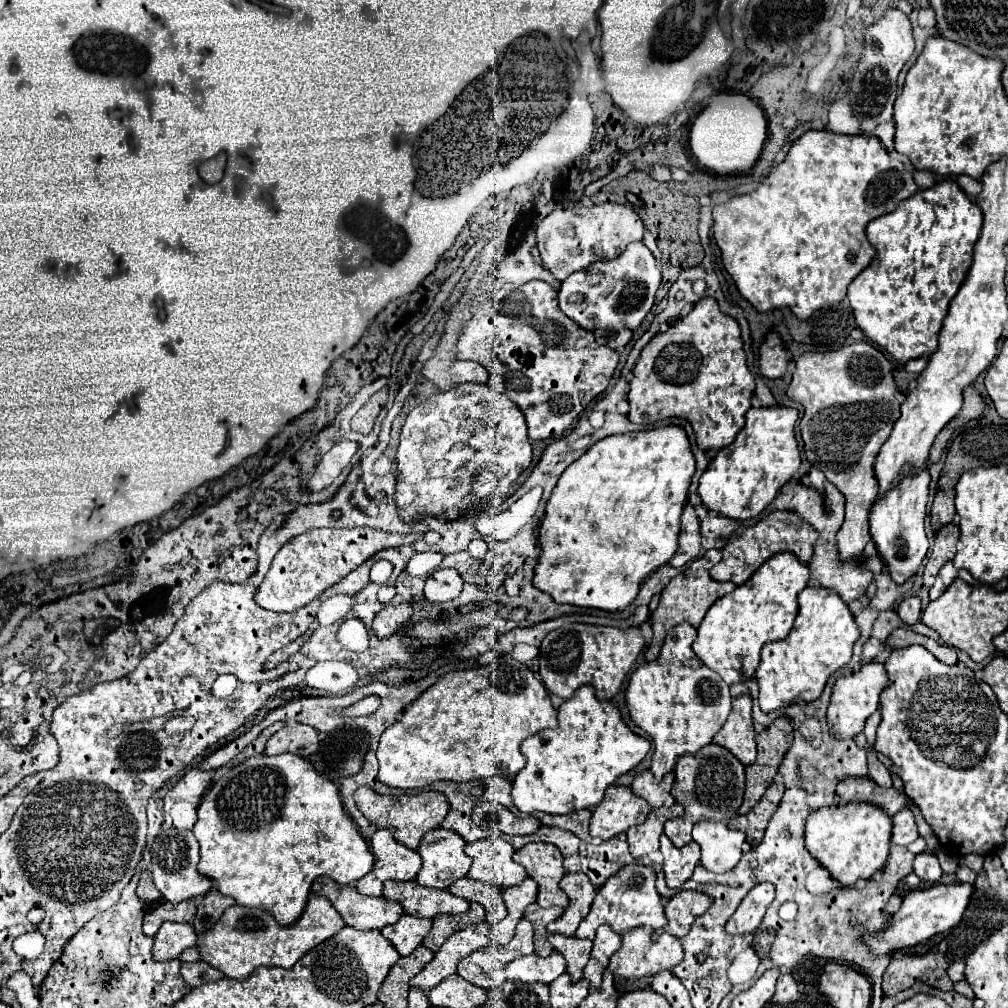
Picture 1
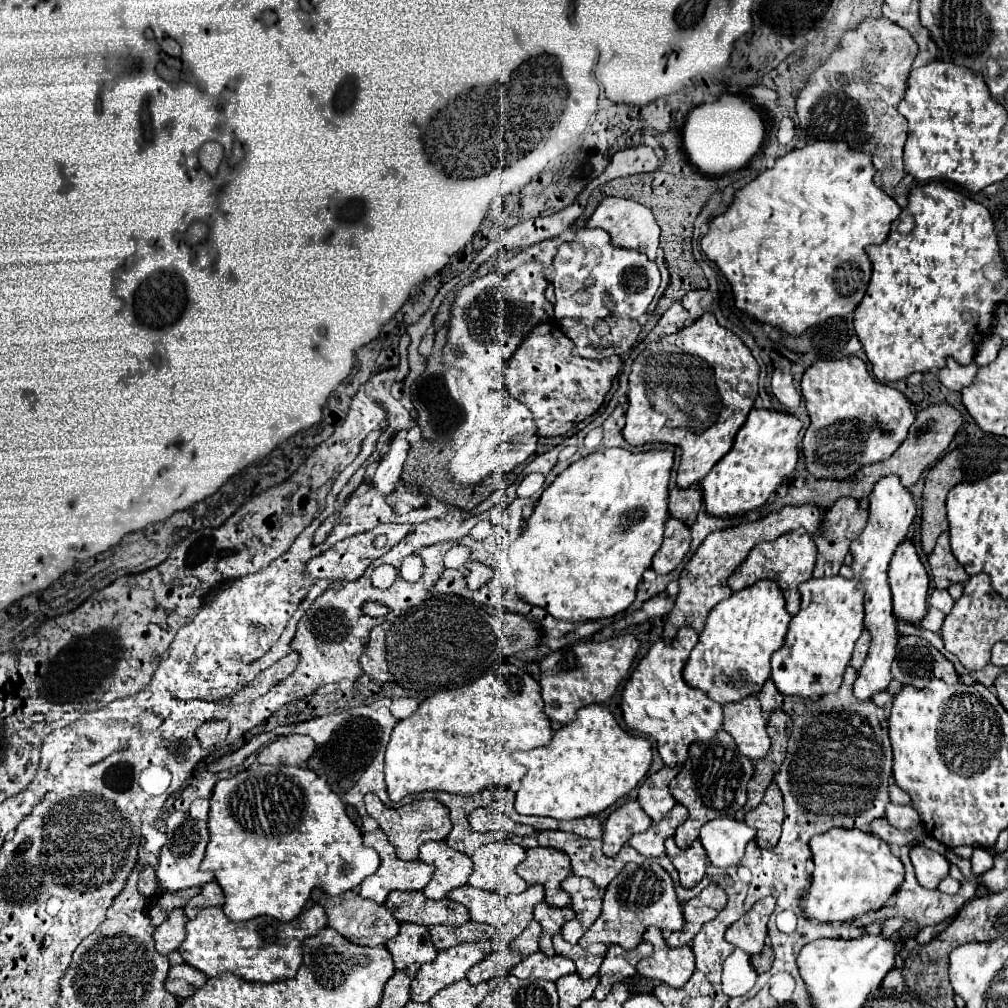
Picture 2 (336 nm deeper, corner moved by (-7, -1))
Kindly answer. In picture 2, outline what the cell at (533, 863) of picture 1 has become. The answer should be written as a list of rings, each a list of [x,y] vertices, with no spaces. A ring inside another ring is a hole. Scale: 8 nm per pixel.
[[[534,847],[526,851],[526,859],[516,867],[518,875],[528,883],[546,887],[546,903],[552,907],[568,907],[570,895],[562,891],[560,881],[570,875],[570,859],[554,847]]]

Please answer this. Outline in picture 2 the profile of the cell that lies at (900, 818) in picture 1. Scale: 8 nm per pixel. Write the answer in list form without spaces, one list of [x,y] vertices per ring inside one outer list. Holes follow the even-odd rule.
[[[888,803],[886,805],[886,819],[896,829],[904,829],[904,831],[912,831],[912,829],[920,827],[920,817],[910,805]]]

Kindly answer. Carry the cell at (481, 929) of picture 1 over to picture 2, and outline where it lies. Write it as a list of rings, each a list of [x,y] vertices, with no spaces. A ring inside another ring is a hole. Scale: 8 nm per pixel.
[[[490,939],[478,943],[460,943],[446,951],[438,951],[432,963],[426,963],[416,973],[412,981],[412,1001],[428,1003],[432,995],[436,995],[442,987],[448,987],[454,981],[466,977],[468,969],[482,961],[492,949]]]

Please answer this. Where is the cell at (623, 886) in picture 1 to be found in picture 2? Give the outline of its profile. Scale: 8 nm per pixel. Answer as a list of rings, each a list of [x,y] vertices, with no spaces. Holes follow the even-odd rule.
[[[626,863],[624,869],[606,887],[600,917],[580,937],[578,943],[582,947],[590,943],[620,943],[630,951],[642,941],[642,935],[650,925],[666,931],[680,931],[684,927],[682,909],[676,899],[672,879],[658,863]]]

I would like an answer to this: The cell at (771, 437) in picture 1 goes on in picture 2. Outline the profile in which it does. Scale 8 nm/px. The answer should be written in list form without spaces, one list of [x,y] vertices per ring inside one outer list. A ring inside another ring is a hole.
[[[752,409],[746,423],[736,433],[734,447],[700,483],[706,511],[714,517],[730,517],[762,507],[768,497],[782,485],[782,481],[796,469],[800,455],[800,429],[802,421],[796,415],[772,409]]]

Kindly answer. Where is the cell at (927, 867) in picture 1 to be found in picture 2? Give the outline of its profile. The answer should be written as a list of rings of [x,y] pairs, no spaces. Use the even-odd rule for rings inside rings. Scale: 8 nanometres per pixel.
[[[914,845],[910,849],[910,859],[916,869],[916,879],[926,889],[936,889],[938,883],[948,875],[950,863],[944,855],[924,849],[922,845]]]

